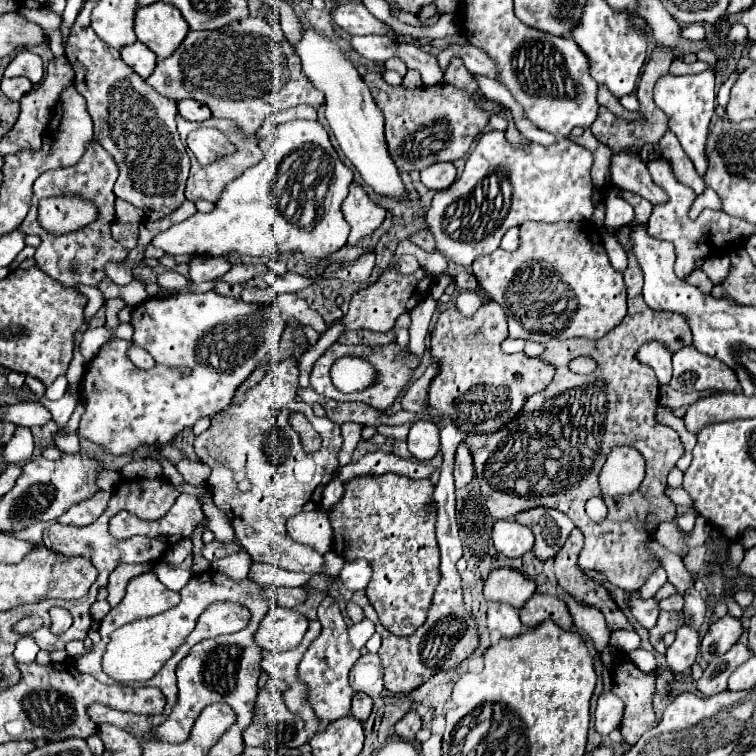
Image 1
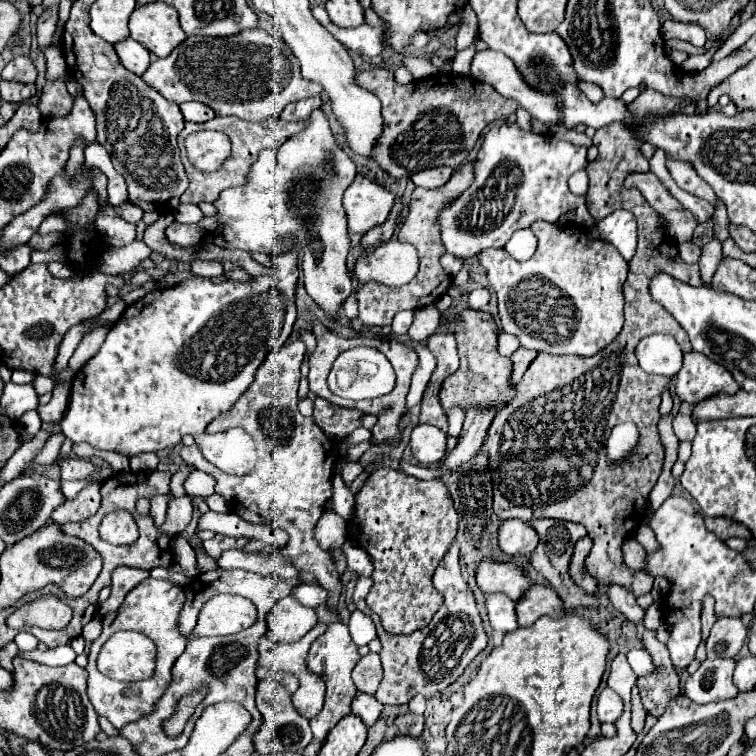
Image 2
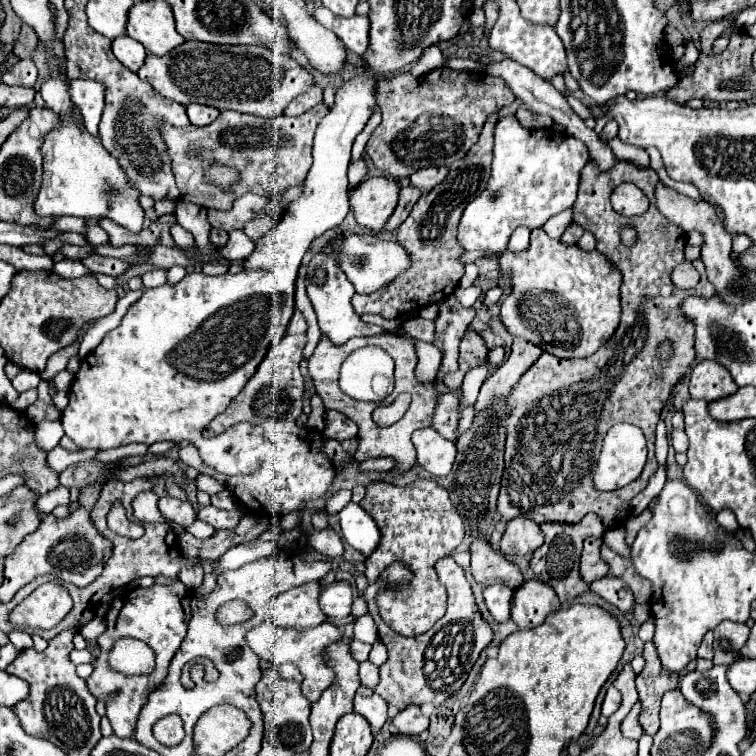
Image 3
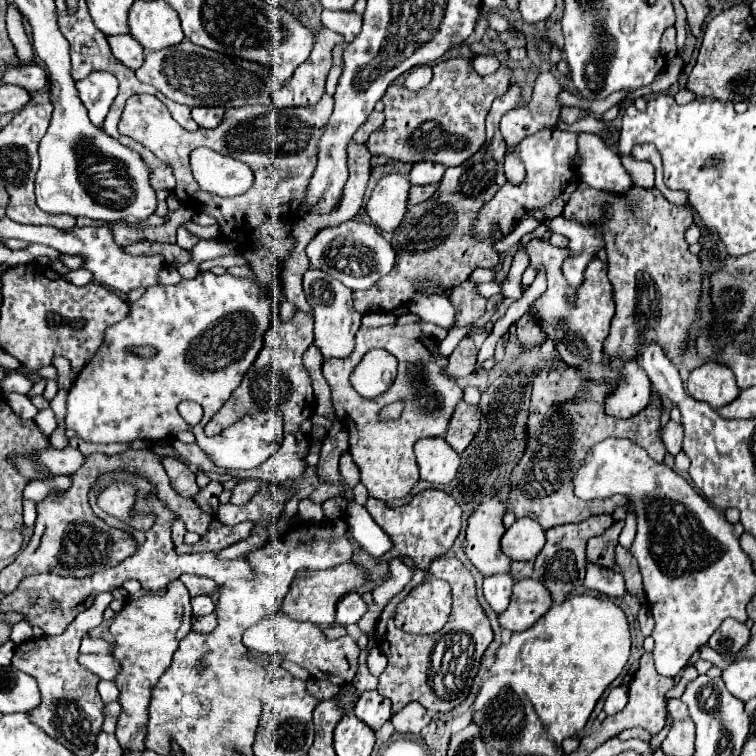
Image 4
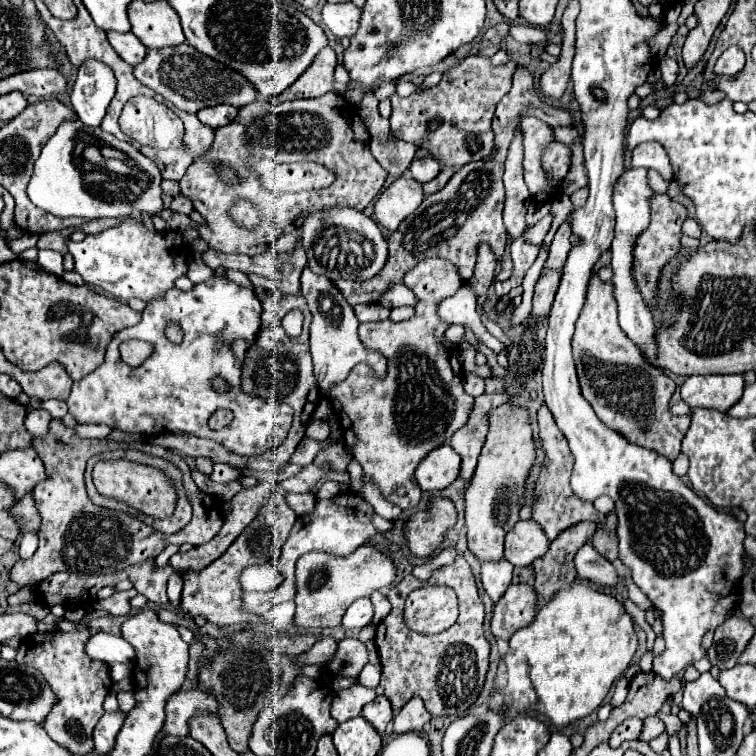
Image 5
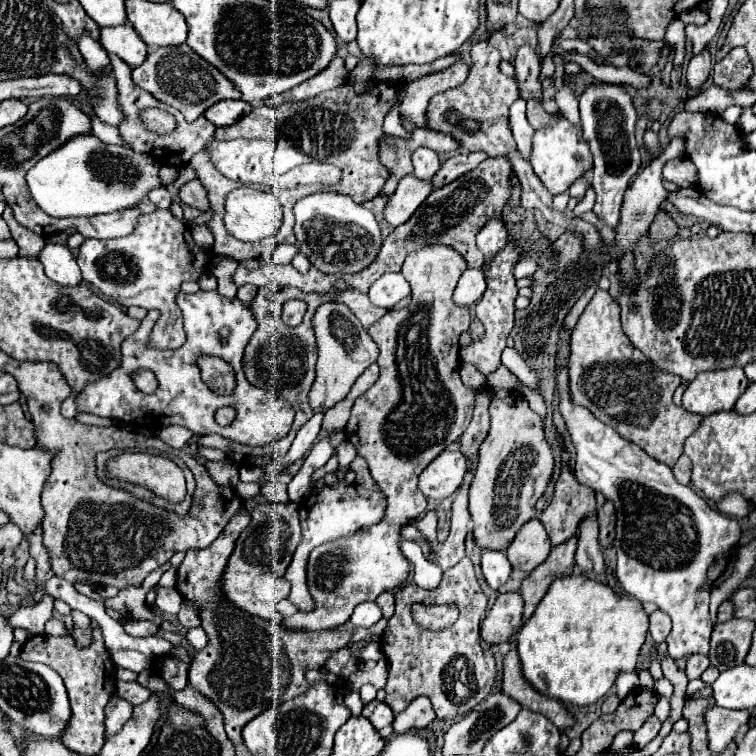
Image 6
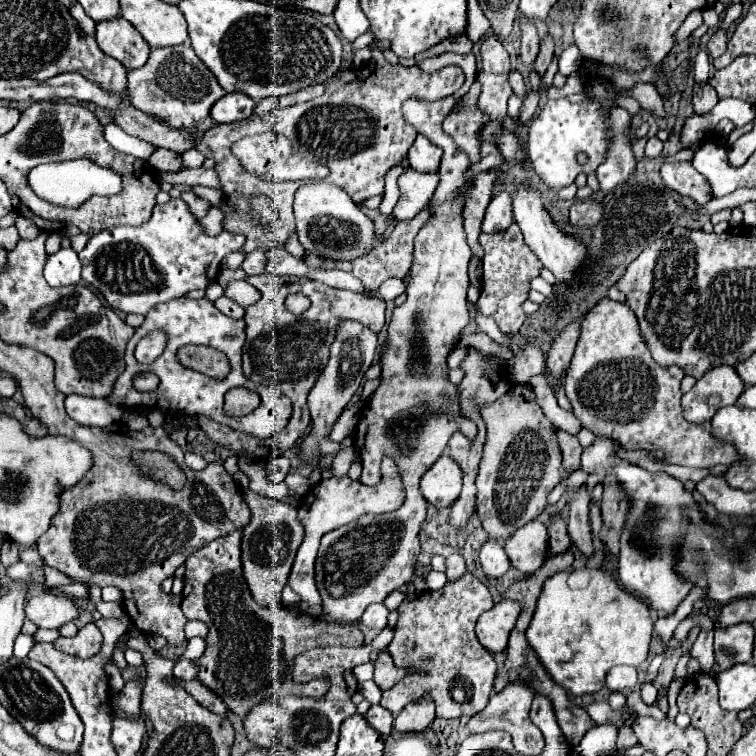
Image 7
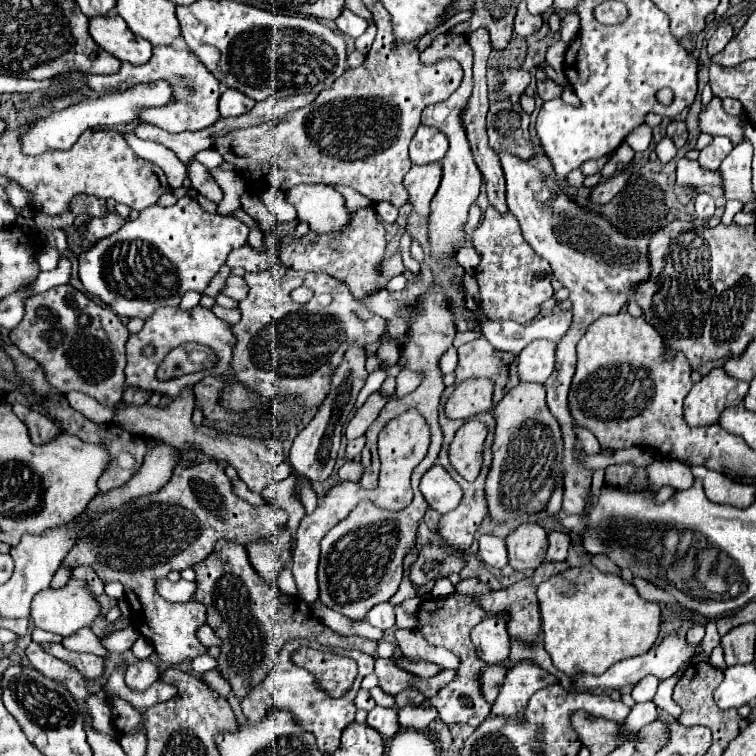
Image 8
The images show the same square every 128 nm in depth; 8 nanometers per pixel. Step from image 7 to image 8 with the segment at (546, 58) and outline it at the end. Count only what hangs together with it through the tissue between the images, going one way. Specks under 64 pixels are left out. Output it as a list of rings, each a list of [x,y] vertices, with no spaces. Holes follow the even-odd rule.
[[[538,68],[536,70],[536,80],[538,80],[538,96],[546,102],[546,100],[552,100],[554,98],[560,98],[560,94],[563,92],[563,88],[558,86],[556,82],[552,82],[550,78],[546,78],[544,70]]]

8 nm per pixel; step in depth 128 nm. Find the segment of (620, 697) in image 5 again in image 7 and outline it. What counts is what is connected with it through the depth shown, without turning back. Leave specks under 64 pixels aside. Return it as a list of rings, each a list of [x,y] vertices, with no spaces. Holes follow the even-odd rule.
[[[616,666],[606,676],[606,688],[614,692],[630,692],[636,688],[636,668],[634,666]]]

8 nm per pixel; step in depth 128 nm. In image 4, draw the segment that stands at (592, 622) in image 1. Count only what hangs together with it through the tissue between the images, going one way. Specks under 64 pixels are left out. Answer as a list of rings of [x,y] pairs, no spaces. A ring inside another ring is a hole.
[[[592,516],[578,524],[562,524],[556,528],[546,530],[546,544],[536,556],[534,572],[540,576],[542,584],[550,590],[554,602],[564,602],[572,592],[580,590],[584,586],[584,572],[586,572],[586,542],[592,536],[602,534],[606,528],[614,524],[612,516]]]

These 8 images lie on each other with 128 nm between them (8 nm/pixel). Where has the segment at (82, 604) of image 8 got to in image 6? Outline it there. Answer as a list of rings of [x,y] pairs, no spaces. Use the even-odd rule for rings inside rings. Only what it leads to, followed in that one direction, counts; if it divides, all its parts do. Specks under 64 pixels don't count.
[[[44,594],[36,606],[18,608],[8,618],[8,624],[12,624],[12,628],[24,628],[30,634],[42,634],[44,624],[52,618],[52,604],[54,604],[54,598],[50,594]]]

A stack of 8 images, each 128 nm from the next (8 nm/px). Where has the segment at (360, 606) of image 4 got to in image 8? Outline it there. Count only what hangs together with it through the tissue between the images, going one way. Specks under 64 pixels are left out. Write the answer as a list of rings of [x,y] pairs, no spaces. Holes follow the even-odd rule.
[[[388,602],[376,604],[376,608],[372,608],[372,610],[368,612],[366,620],[368,620],[372,626],[380,628],[380,630],[392,628],[392,626],[394,626],[394,608],[392,608]]]

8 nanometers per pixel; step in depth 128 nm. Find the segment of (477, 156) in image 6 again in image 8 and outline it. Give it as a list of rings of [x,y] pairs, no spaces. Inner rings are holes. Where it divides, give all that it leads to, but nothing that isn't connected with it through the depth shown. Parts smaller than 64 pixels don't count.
[[[498,100],[490,104],[488,138],[492,150],[496,154],[512,152],[512,156],[528,160],[532,156],[528,124],[530,114],[526,114],[520,104],[512,104],[510,100]]]

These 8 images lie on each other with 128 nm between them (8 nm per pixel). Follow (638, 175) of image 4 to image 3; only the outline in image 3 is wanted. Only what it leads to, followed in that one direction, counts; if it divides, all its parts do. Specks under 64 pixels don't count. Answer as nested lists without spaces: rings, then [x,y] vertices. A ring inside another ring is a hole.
[[[618,136],[612,138],[608,142],[608,146],[614,150],[614,156],[620,158],[620,160],[630,160],[638,166],[648,166],[648,154],[644,148],[638,148],[638,146],[632,146],[632,144],[624,144]]]

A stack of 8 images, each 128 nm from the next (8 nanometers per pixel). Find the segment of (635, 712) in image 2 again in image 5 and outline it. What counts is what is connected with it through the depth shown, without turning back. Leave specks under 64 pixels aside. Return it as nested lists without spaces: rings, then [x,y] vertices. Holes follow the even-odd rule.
[[[636,718],[624,720],[624,722],[612,732],[612,736],[610,736],[610,746],[616,748],[616,746],[620,746],[624,740],[634,740],[634,738],[638,738],[640,732],[642,732],[642,726],[644,726],[644,722],[642,722],[642,720],[636,720]]]

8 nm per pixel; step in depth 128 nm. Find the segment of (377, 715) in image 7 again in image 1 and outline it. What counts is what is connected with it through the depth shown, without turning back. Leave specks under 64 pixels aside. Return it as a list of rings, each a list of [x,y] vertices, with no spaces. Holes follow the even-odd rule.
[[[356,692],[354,698],[352,698],[350,714],[352,714],[354,718],[358,718],[360,722],[368,720],[368,716],[370,716],[370,712],[372,712],[372,702],[374,702],[374,700],[372,700],[368,694],[364,694],[364,692]]]

